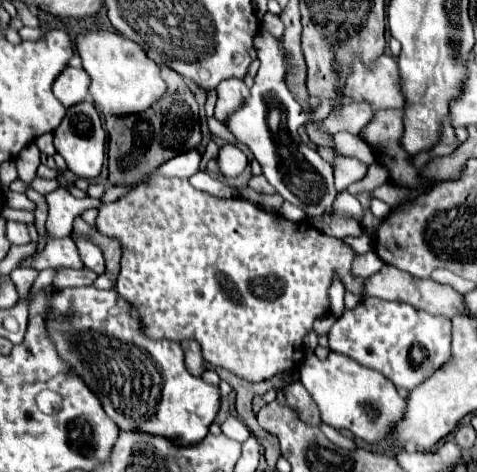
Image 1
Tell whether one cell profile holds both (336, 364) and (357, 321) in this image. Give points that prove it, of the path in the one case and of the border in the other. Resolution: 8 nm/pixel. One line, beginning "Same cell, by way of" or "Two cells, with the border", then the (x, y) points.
Two cells, with the border (330, 351), (345, 355), (346, 358), (352, 359), (362, 366), (379, 371), (397, 387)

